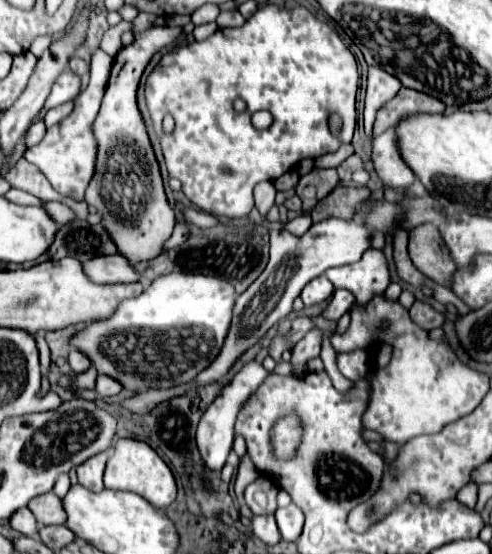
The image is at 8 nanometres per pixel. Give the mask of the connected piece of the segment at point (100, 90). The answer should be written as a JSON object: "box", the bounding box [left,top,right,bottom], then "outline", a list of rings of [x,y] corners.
{"box":[25,49,113,201],"outline":[[[97,49],[93,53],[91,81],[89,81],[87,89],[83,93],[79,93],[79,97],[75,99],[75,109],[71,111],[71,115],[65,117],[59,125],[47,129],[47,135],[39,145],[25,151],[25,159],[35,163],[39,167],[39,171],[43,171],[43,175],[49,179],[49,183],[53,185],[55,191],[59,191],[61,195],[73,197],[77,201],[83,199],[85,189],[89,187],[89,181],[93,179],[93,173],[95,173],[97,139],[93,135],[93,121],[97,119],[97,113],[99,113],[99,105],[101,105],[101,99],[105,93],[111,63],[113,63],[113,59],[107,57],[105,51]]]}

